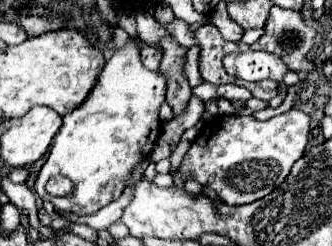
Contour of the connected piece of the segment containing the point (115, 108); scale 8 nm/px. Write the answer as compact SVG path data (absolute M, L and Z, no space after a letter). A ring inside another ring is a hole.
M129 42L125 48L119 48L105 64L105 68L99 74L99 80L91 94L87 96L85 104L79 106L79 110L73 110L63 118L63 126L57 132L53 146L49 150L47 162L43 164L37 180L35 180L35 192L41 200L49 200L57 214L59 212L75 212L75 214L93 214L99 208L107 206L109 202L117 200L123 194L125 180L131 174L131 170L149 154L149 138L157 138L161 132L161 122L159 122L159 106L165 102L165 78L159 72L143 68L139 60L139 46ZM63 174L73 180L75 190L71 196L55 198L45 192L45 184L51 176Z

